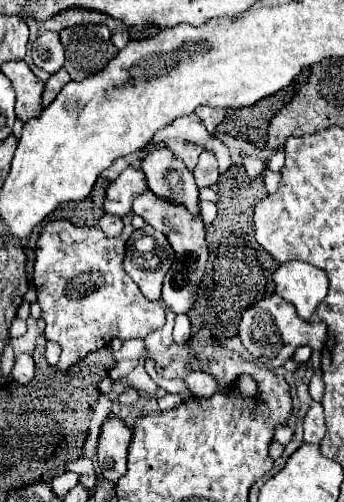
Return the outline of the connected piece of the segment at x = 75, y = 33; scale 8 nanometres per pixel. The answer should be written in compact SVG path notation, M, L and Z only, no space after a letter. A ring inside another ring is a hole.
M73 25L59 37L65 47L65 69L73 81L99 73L117 55L107 25Z

